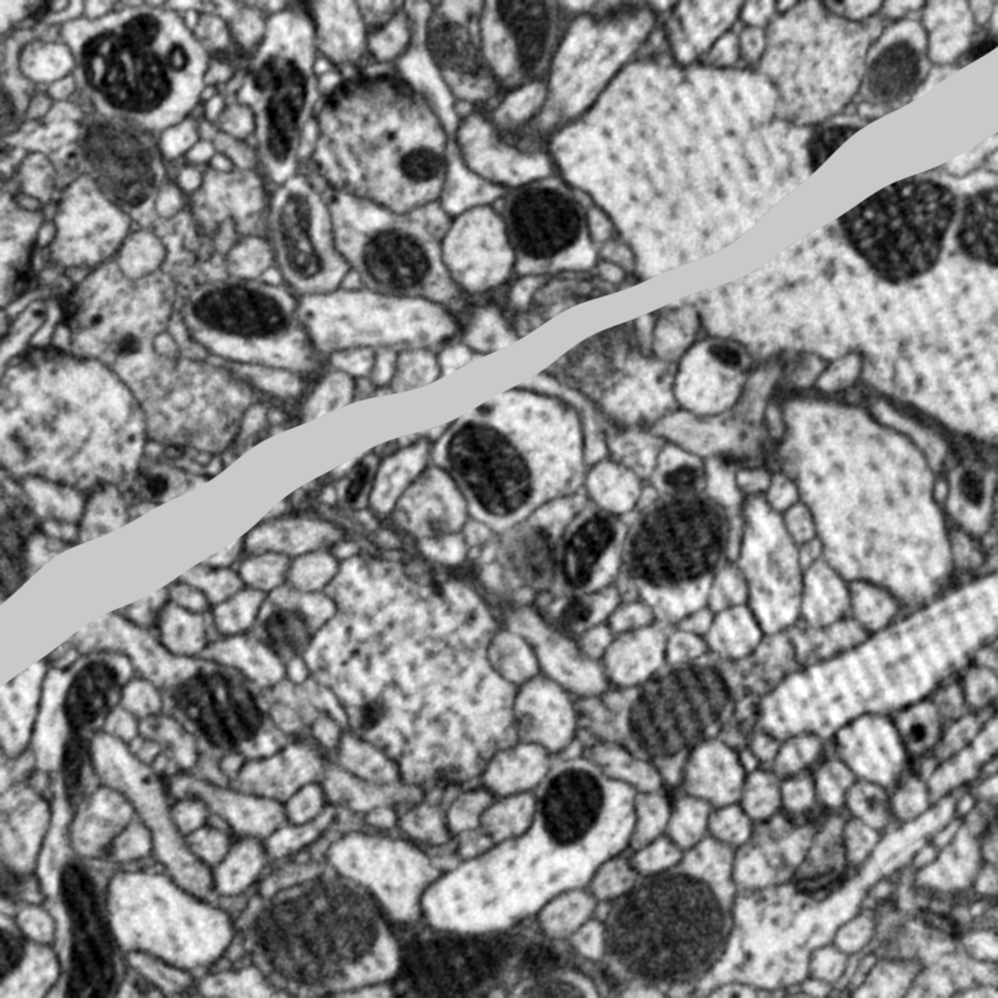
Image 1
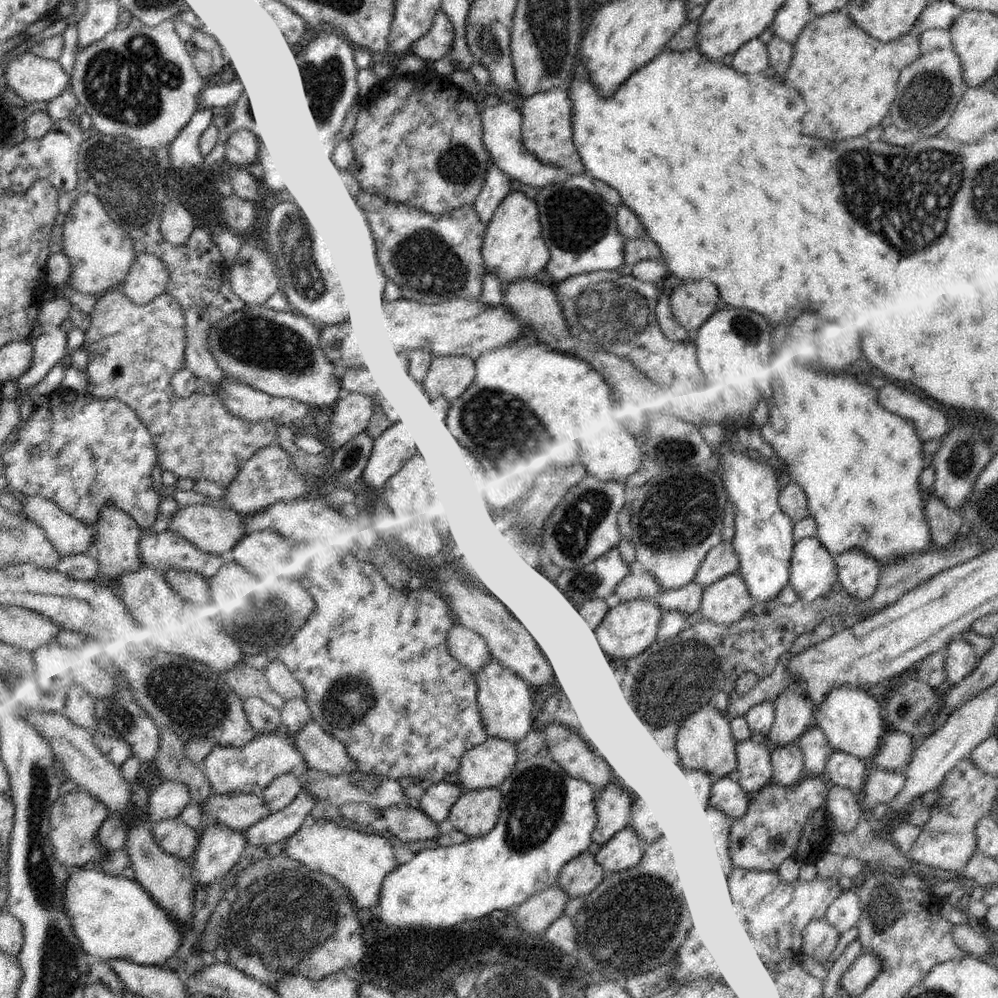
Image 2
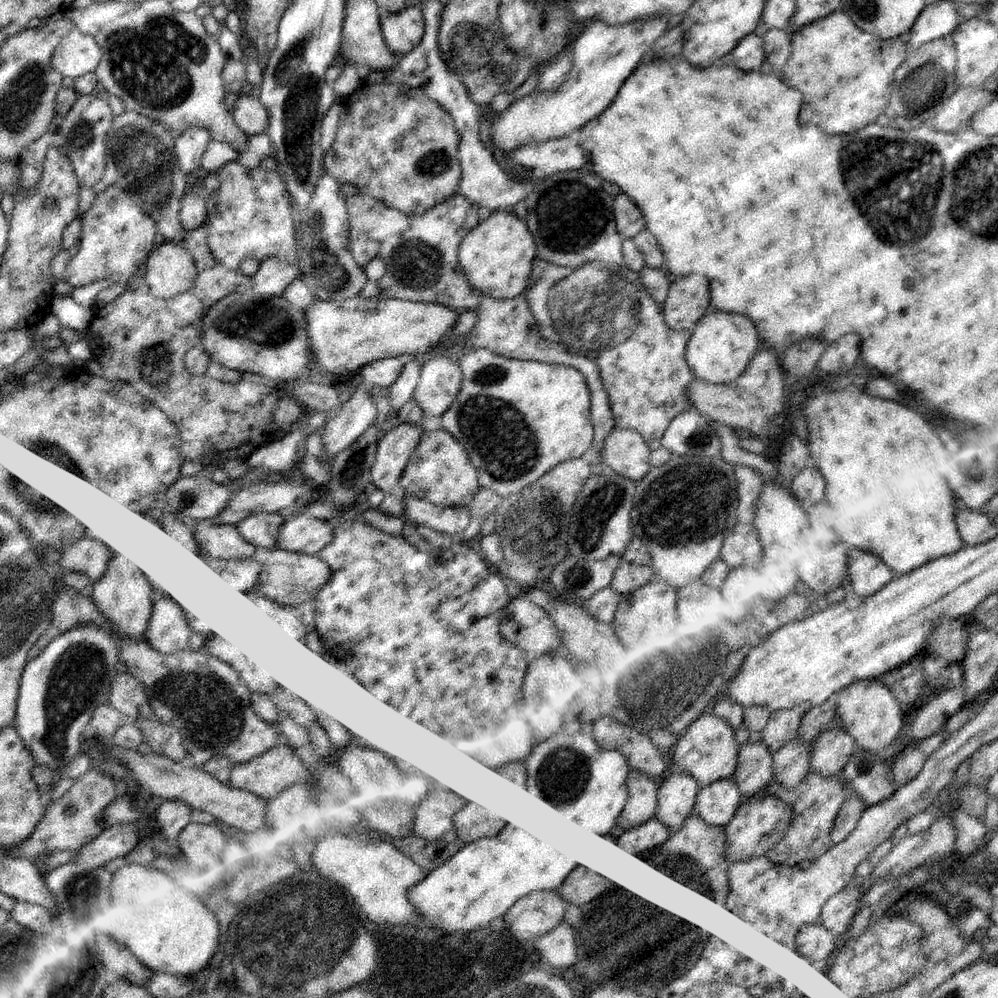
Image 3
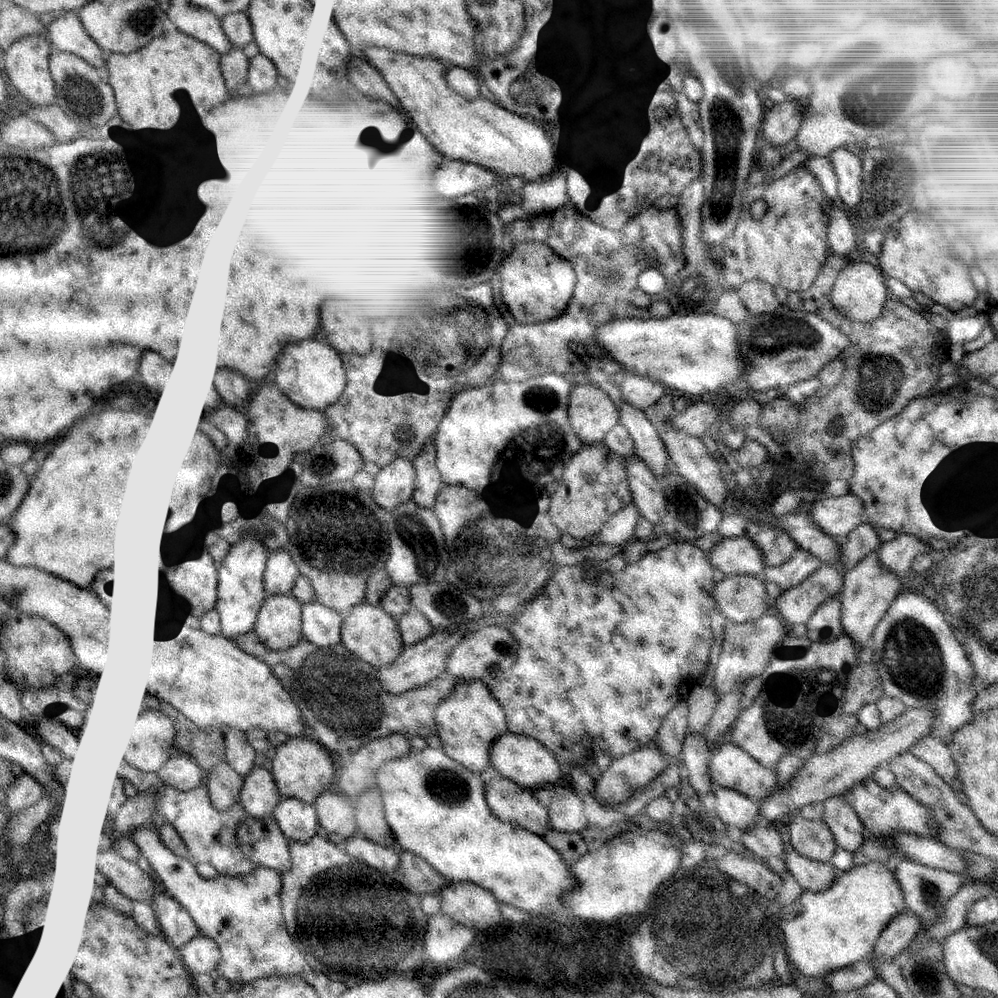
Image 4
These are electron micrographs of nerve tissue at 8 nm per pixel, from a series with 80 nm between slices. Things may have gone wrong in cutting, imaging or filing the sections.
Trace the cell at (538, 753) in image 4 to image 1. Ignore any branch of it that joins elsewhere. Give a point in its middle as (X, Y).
(520, 769)

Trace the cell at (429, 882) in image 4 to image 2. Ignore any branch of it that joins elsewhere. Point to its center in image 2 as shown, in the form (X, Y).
(577, 878)

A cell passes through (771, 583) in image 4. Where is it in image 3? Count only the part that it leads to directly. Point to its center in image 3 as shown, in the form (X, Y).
(221, 541)

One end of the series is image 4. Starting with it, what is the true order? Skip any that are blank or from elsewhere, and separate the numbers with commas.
4, 3, 1, 2

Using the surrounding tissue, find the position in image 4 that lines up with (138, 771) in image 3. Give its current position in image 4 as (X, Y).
(866, 762)

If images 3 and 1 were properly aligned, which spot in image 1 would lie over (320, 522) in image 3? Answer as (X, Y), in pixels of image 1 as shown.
(314, 557)

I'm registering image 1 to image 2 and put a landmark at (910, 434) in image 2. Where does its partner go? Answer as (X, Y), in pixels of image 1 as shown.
(915, 449)

